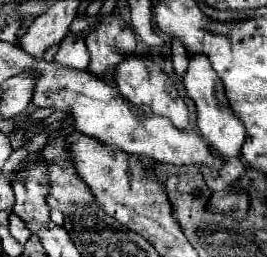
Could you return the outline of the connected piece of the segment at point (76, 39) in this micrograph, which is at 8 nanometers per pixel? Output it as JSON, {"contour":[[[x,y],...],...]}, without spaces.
{"contour":[[[68,34],[64,38],[64,42],[60,44],[60,50],[56,52],[54,60],[62,66],[68,66],[68,68],[78,68],[78,70],[86,70],[88,66],[88,50],[86,50],[86,44],[84,44],[84,38],[82,34]]]}

